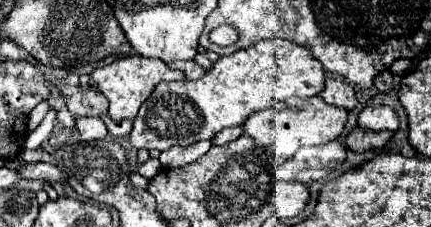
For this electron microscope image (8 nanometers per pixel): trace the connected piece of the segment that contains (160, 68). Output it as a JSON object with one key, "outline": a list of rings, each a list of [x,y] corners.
{"outline":[[[131,55],[117,59],[105,67],[99,67],[91,73],[91,79],[95,81],[99,93],[103,93],[109,99],[109,117],[113,121],[123,121],[123,119],[133,119],[135,113],[139,111],[139,105],[151,95],[155,85],[163,79],[183,79],[183,73],[169,69],[163,61],[159,59],[147,59],[141,55]]]}

